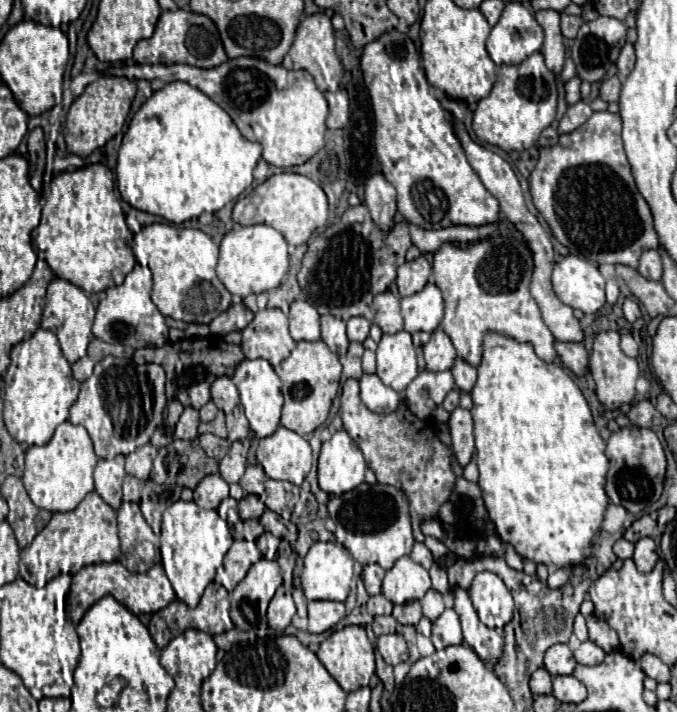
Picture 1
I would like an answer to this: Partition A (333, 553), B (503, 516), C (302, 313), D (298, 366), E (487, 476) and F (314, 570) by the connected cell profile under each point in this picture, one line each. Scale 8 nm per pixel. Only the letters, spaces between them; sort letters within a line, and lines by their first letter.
A F
B E
C
D

